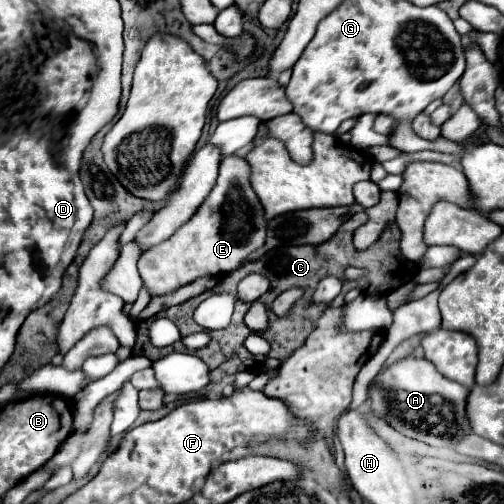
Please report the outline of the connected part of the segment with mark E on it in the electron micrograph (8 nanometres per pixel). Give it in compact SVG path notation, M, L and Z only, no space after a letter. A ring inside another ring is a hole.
M227 156L219 166L219 178L195 216L185 222L167 242L153 246L139 258L139 274L151 298L175 292L201 276L229 274L245 264L251 252L265 242L267 220L263 206L249 182L251 168L243 156Z

